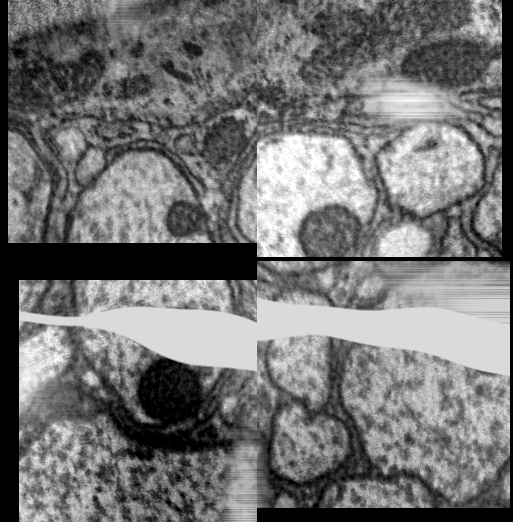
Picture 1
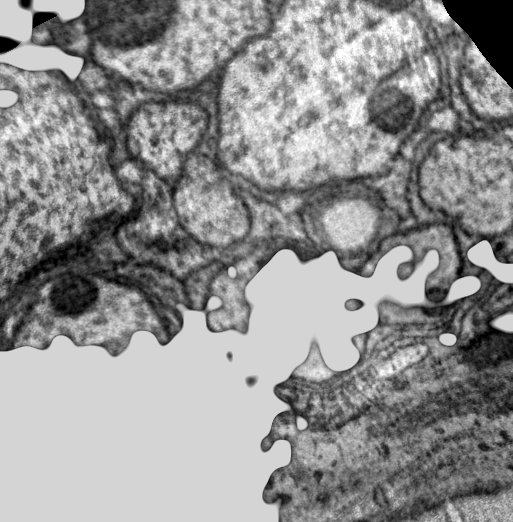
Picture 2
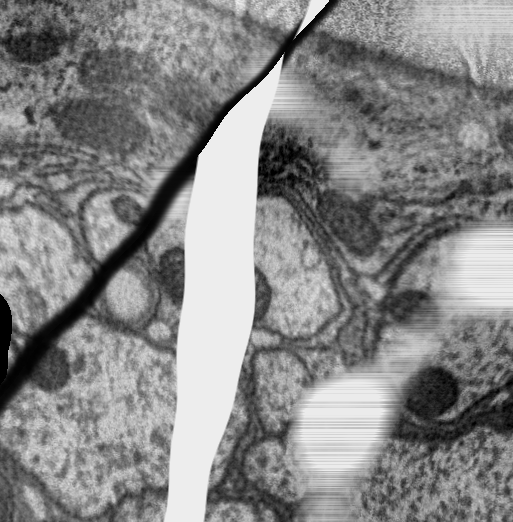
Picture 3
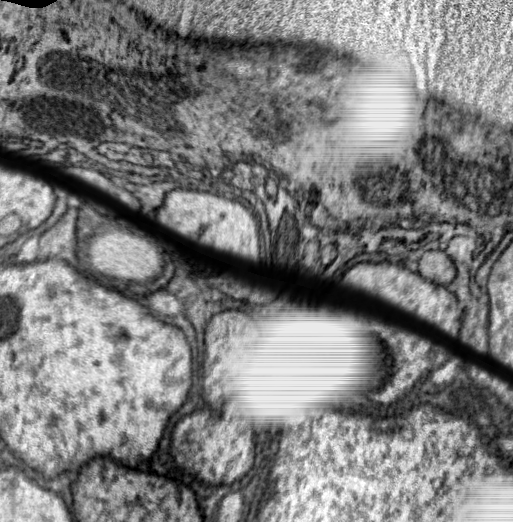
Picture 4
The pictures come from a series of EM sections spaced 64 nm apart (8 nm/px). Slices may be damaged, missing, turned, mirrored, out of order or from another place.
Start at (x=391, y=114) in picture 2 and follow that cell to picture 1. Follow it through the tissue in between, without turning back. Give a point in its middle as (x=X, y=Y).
(x=447, y=396)

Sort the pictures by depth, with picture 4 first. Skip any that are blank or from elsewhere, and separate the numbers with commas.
4, 1, 3, 2

